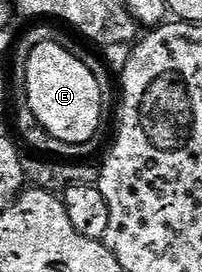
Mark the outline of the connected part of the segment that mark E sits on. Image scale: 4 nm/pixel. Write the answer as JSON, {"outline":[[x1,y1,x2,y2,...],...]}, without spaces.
{"outline":[[42,39,33,44,30,57,27,58,26,78,23,92,29,101,27,107,33,112,41,124,41,128,49,136,59,142,87,143,94,139,101,128,101,95,99,82,95,82,95,74,75,58,63,46]]}

